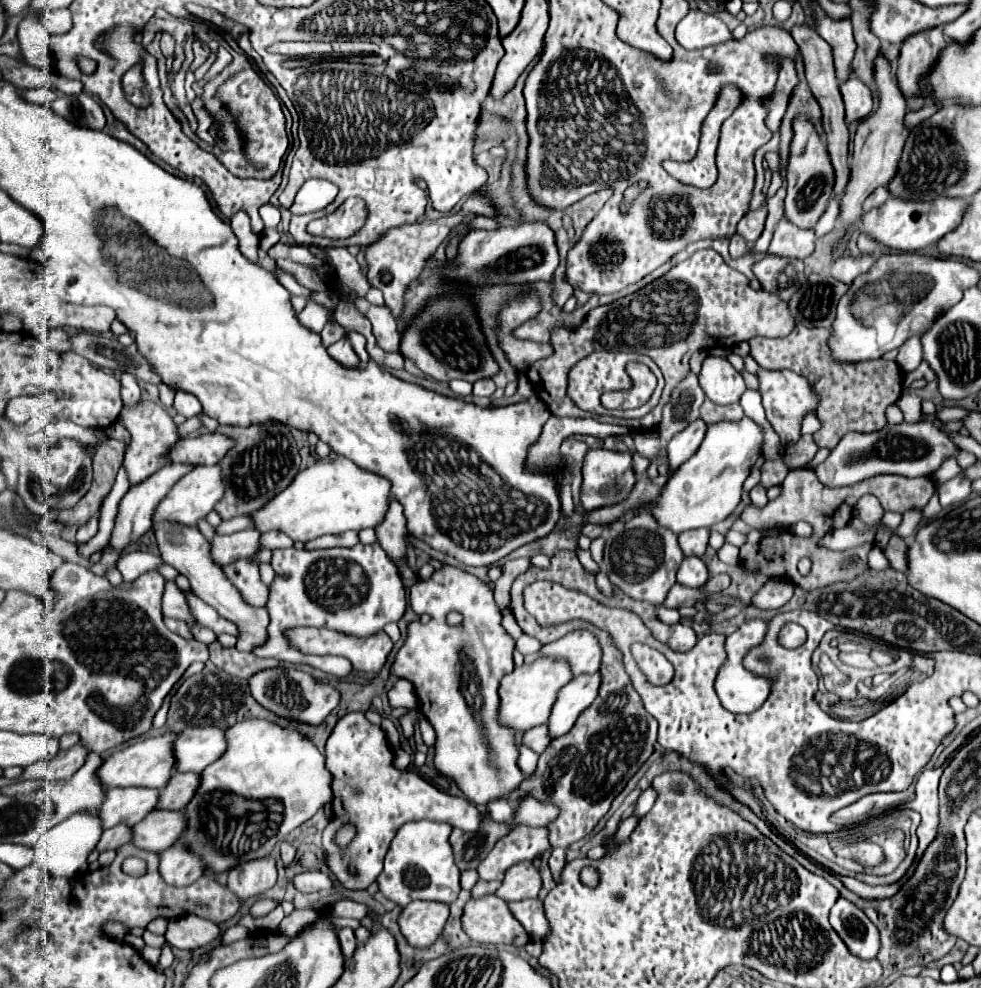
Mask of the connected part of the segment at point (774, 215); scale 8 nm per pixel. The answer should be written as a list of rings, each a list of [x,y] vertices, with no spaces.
[[[782,185],[782,187],[776,191],[776,195],[766,201],[766,203],[768,203],[768,217],[766,217],[766,223],[764,223],[764,231],[762,231],[762,235],[760,235],[760,241],[754,243],[754,249],[756,249],[756,251],[766,253],[768,241],[772,239],[772,233],[774,233],[774,227],[776,227],[776,223],[782,219],[782,213],[784,213],[784,209],[782,209],[784,197],[786,197],[786,185]]]

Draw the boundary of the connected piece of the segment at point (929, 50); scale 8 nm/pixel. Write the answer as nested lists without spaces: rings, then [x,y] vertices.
[[[928,29],[928,33],[908,37],[908,41],[902,45],[896,79],[908,109],[918,111],[934,97],[932,85],[922,81],[930,75],[946,47],[948,39],[944,39],[942,29]]]

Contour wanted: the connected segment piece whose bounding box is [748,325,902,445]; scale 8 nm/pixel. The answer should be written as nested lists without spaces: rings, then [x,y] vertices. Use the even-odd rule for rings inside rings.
[[[796,325],[796,329],[788,337],[752,337],[748,341],[750,357],[760,367],[767,370],[792,369],[808,377],[816,393],[820,393],[820,409],[816,409],[816,417],[820,419],[822,429],[814,433],[816,445],[836,445],[848,431],[872,433],[876,429],[882,429],[886,425],[886,407],[896,403],[902,393],[902,369],[896,361],[836,361],[828,345],[830,337],[832,333],[828,329],[808,329],[804,325]]]

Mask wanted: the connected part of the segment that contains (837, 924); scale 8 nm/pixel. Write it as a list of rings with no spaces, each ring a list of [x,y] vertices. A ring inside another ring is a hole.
[[[840,897],[830,911],[830,925],[852,955],[860,959],[876,959],[880,949],[880,933],[866,913],[854,903]]]

